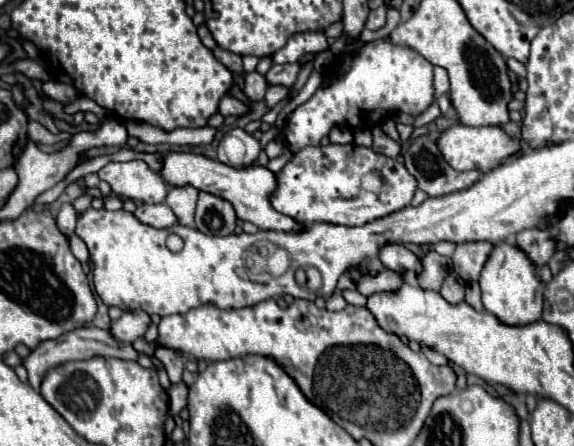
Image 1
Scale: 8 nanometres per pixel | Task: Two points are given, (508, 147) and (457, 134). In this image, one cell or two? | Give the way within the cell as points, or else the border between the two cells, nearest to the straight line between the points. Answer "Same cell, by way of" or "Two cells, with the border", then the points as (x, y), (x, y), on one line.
Same cell, by way of (500, 139)

